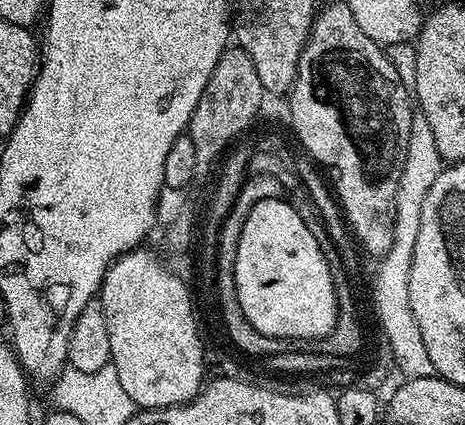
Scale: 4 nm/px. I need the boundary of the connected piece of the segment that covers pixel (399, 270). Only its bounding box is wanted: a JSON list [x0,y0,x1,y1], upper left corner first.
[370,109,442,379]

